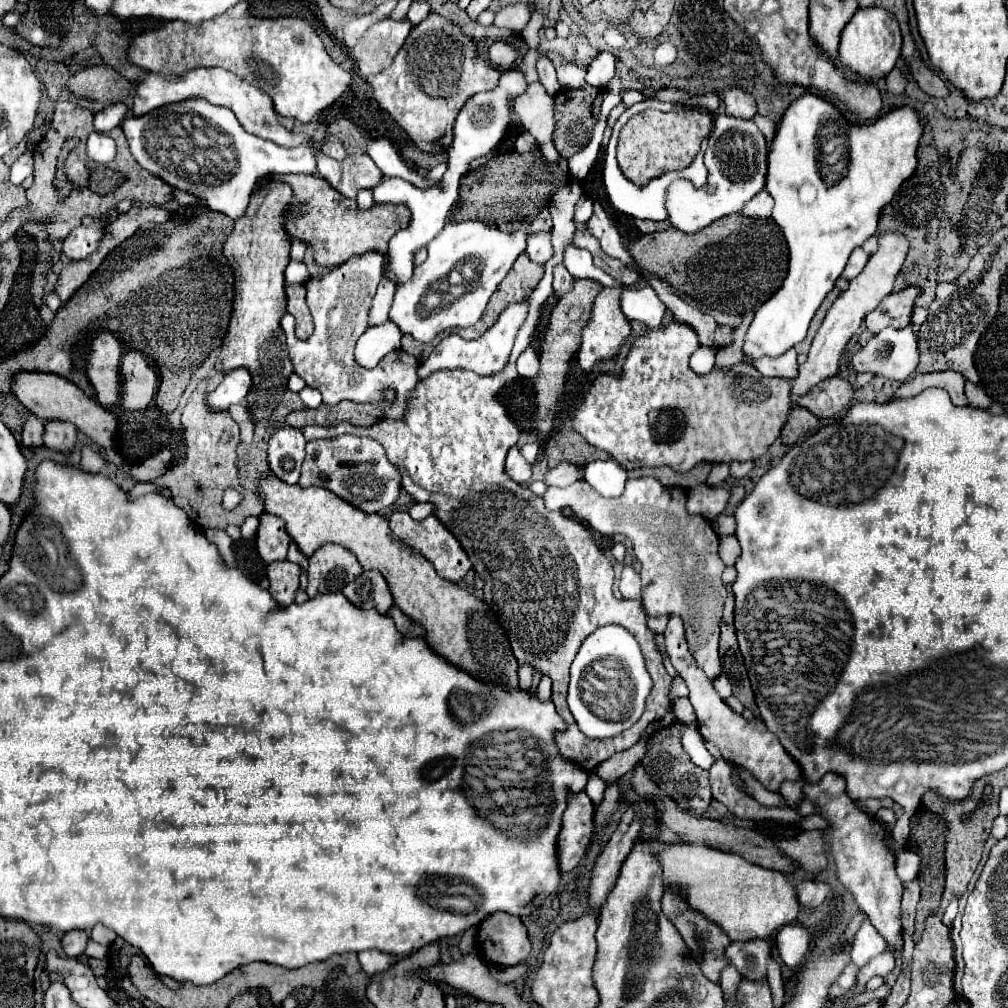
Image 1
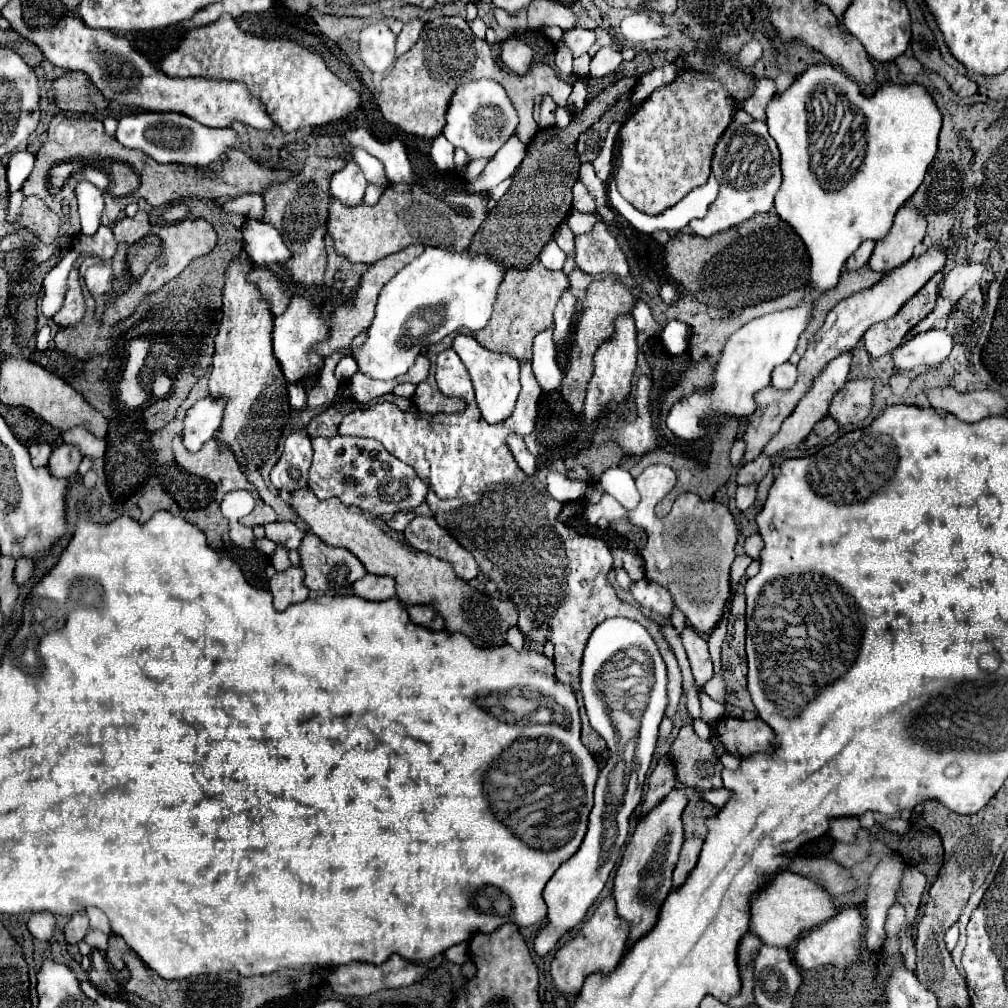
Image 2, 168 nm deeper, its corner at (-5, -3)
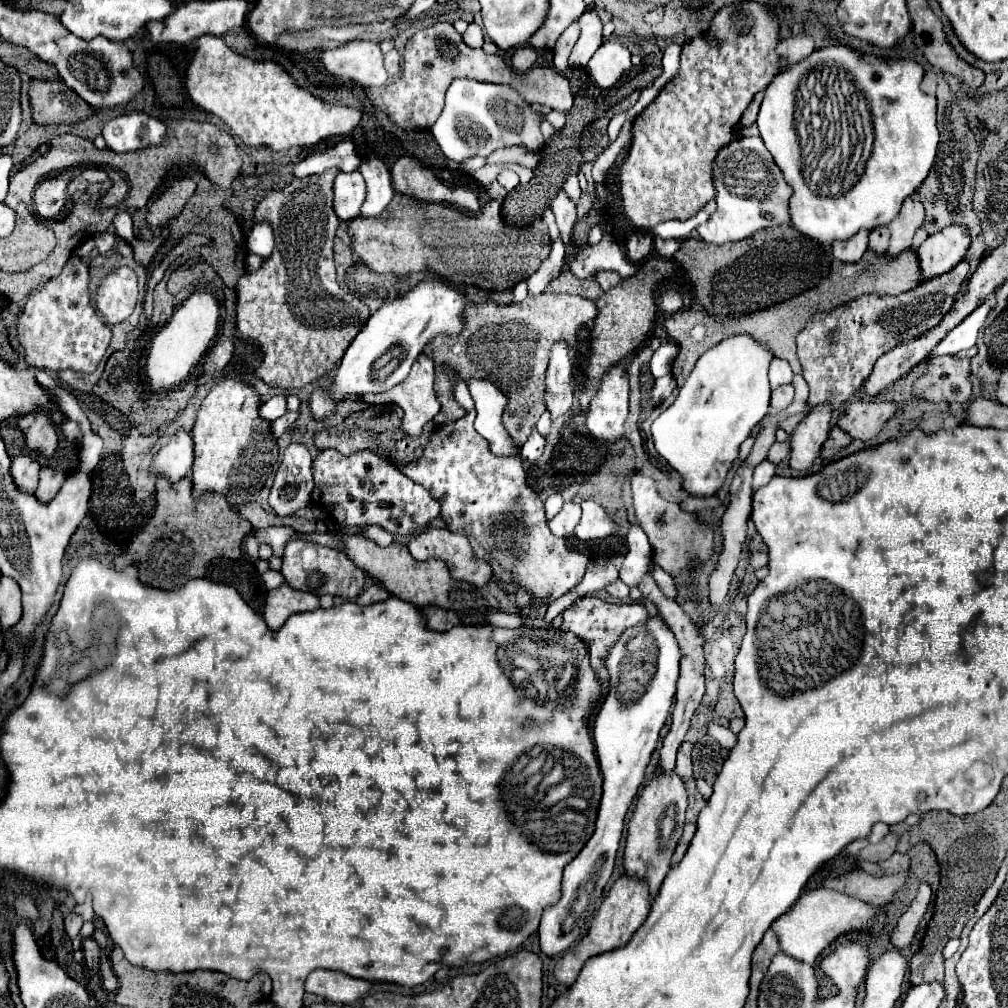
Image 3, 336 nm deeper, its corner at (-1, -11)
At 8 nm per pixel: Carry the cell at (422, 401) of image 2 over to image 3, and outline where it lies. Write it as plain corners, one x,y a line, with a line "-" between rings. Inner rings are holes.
545,292
536,296
530,295
520,304
496,304
492,300
484,300
484,302
468,306
468,330
464,330
464,334
458,334
456,338
440,336
432,340
424,350
424,354
428,354
428,358
432,358
436,364
436,398
442,406
440,412
432,420
436,424
446,424
464,416
464,408
458,406
452,398
452,388
448,386
448,378
440,374
440,362
452,362
452,366
456,366
456,372
460,372
464,380
468,378
468,374
480,374
480,378
492,378
492,382
508,390
510,402
508,402
508,412
504,412
504,426
506,430
510,430
512,440
518,446
522,446
532,434
532,426
538,422
538,416
544,412
544,372
546,372
548,350
552,342
568,340
568,344
574,346
576,332
584,324
590,324
594,318
596,318
596,304
592,300
586,300
578,294
568,294
568,292
558,295

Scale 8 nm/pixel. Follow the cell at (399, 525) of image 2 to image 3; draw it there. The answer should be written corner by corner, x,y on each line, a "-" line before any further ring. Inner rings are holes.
368,526
362,530
362,534
372,538
378,546
390,546
394,542
394,536
390,532
386,532
382,526

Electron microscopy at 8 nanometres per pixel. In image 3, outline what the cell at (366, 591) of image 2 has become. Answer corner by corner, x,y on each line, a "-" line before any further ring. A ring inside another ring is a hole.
372,584
368,586
358,598
356,602
360,606
368,606
368,604
376,604
376,602
382,602
382,600
388,600
390,598
390,592
384,588
384,586
378,586
378,584

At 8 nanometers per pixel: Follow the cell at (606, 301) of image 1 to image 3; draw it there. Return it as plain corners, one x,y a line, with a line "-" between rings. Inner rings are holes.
620,364
612,366
604,374
586,414
586,426
592,436
610,442
624,436
624,422
628,416
628,392
630,388
626,370

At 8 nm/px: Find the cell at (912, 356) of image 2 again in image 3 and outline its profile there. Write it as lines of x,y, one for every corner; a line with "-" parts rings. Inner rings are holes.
994,296
988,298
976,312
972,312
964,322
960,322
960,326
956,326
938,346
934,346
928,354
928,358
936,358
936,356
954,356
960,350
968,350
976,344
978,332
990,312
990,308
994,306

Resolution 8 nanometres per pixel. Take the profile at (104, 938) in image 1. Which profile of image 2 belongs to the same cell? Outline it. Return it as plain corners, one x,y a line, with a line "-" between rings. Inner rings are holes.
88,906
88,918
90,918
90,926
92,928
98,928
98,930
102,930
104,934
110,934
110,924
108,924
108,918
104,916
104,912
102,910
98,910
98,908
94,908
94,906

